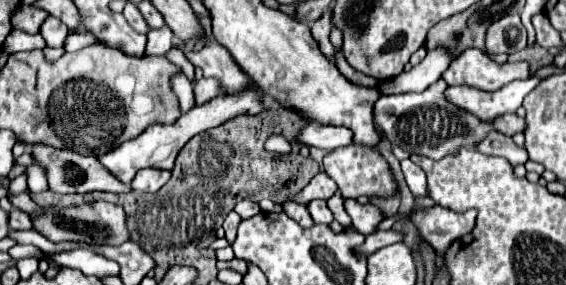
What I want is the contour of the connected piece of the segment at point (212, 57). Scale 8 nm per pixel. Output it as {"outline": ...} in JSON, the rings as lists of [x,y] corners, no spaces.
{"outline":[[[207,40],[201,50],[195,50],[193,46],[185,42],[175,44],[193,66],[199,66],[203,70],[205,78],[219,78],[223,84],[221,94],[231,94],[231,92],[241,92],[251,84],[251,80],[243,74],[243,70],[235,64],[227,48],[223,48],[215,40]]]}

